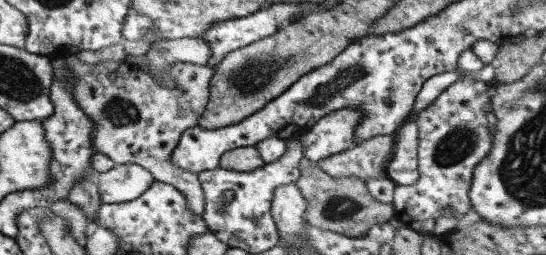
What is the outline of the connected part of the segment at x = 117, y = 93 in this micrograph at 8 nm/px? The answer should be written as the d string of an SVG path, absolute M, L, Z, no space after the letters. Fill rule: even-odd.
M71 55L67 57L63 57L66 60L66 65L68 69L74 74L74 88L72 88L72 95L74 99L78 102L78 105L82 108L83 112L86 112L86 115L93 120L96 128L94 128L94 132L92 132L92 143L94 144L95 150L97 152L104 154L109 157L115 164L129 164L135 163L140 164L143 168L146 168L151 172L155 181L163 182L165 184L171 184L177 190L180 190L184 193L184 197L186 198L186 204L188 205L188 209L191 212L194 212L197 216L203 216L205 210L205 195L201 186L201 183L198 179L198 174L189 172L188 170L183 170L176 166L176 164L172 163L172 152L176 149L177 143L181 138L181 135L188 129L193 128L198 125L198 118L201 113L204 112L206 104L209 100L210 95L210 84L211 79L214 75L214 69L211 66L207 65L197 65L193 63L186 62L176 62L170 66L170 77L174 80L173 87L166 87L165 85L159 84L151 75L147 74L145 71L141 71L138 68L132 68L125 61L120 61L113 65L109 61L98 62L97 64L89 64L85 62L83 55Z

